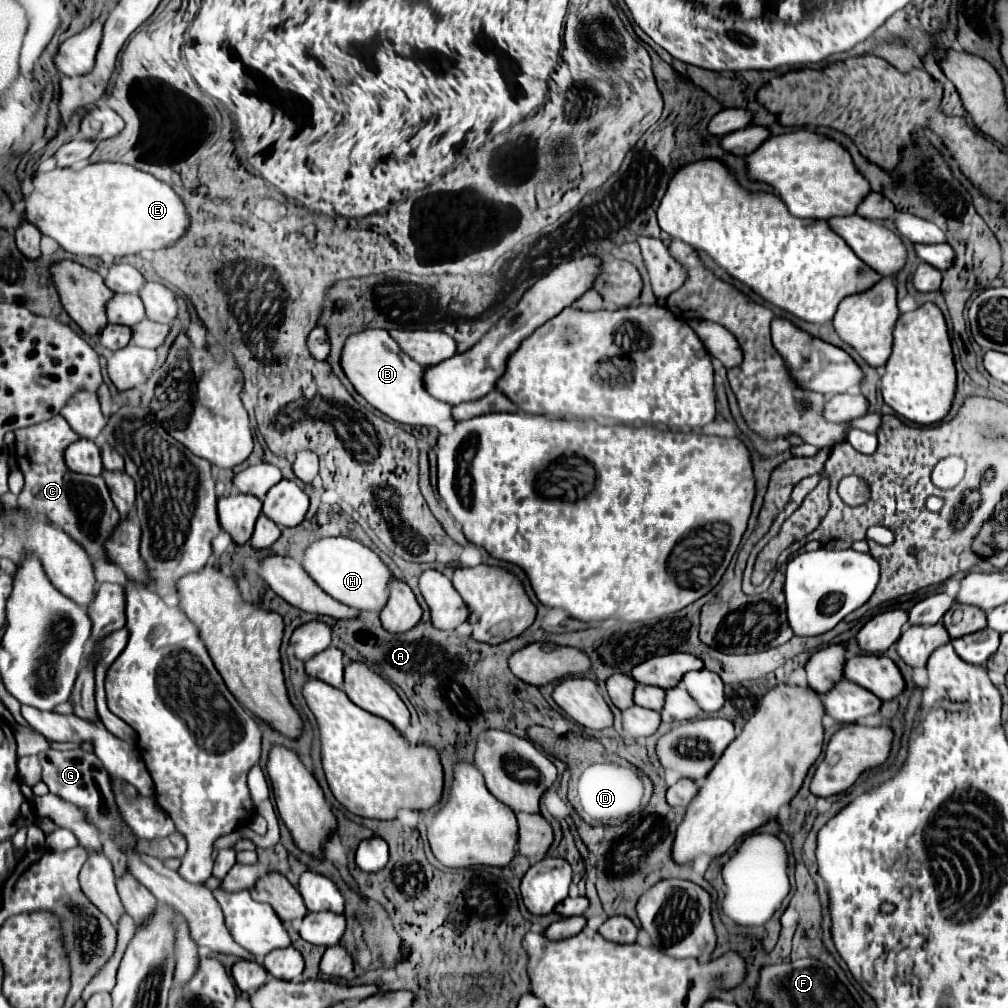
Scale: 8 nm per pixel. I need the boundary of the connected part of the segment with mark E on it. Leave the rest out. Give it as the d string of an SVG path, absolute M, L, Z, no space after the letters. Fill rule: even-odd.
M88 163L82 169L56 167L52 171L36 171L32 183L32 193L24 197L24 213L28 215L28 221L32 221L42 235L56 239L62 249L74 255L112 255L118 259L140 251L154 251L180 239L188 229L188 213L174 189L150 173L138 171L126 163Z

